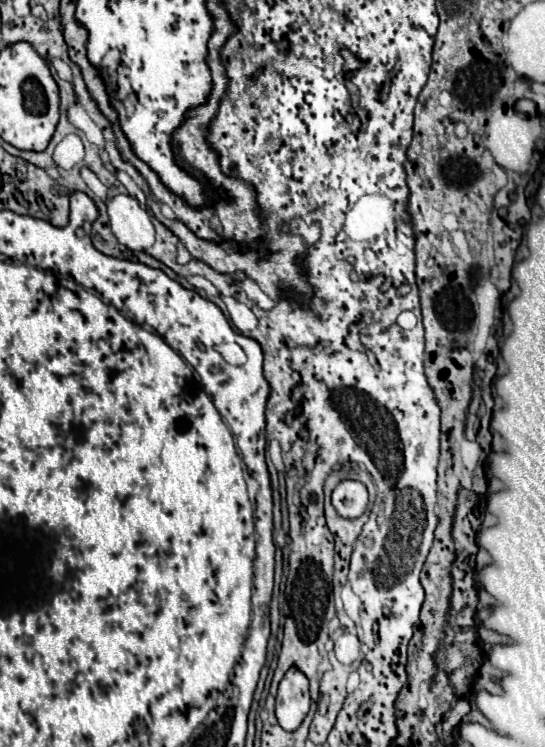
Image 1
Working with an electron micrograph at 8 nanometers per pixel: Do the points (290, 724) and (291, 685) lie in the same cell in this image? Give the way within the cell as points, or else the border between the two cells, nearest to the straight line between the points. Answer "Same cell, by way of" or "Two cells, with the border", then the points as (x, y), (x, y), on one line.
Same cell, by way of (289, 704)

